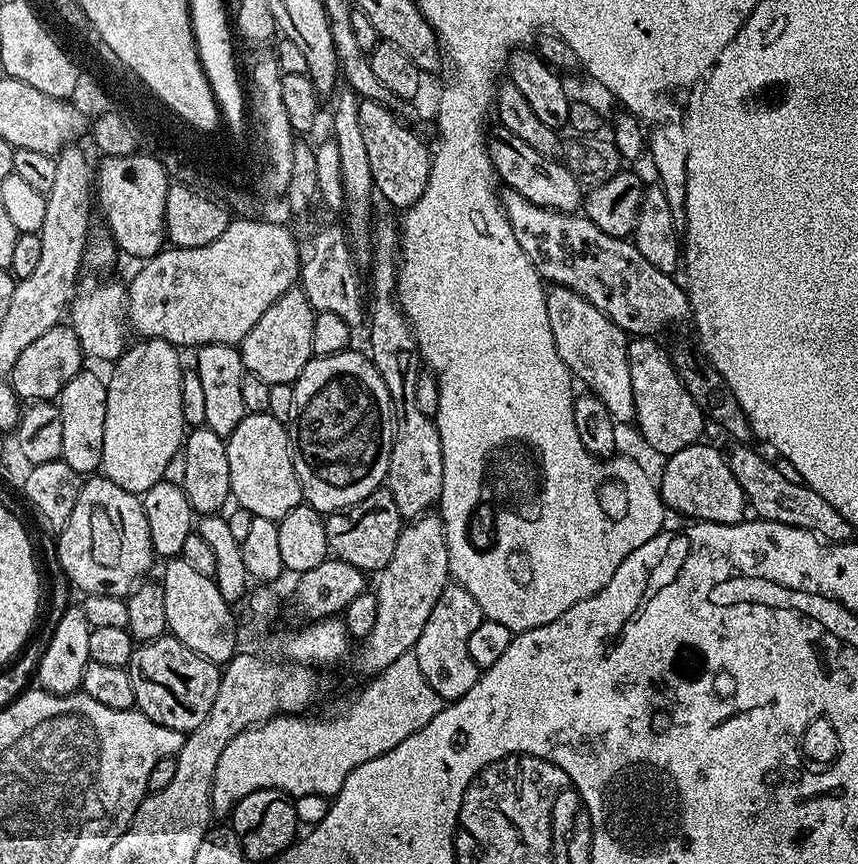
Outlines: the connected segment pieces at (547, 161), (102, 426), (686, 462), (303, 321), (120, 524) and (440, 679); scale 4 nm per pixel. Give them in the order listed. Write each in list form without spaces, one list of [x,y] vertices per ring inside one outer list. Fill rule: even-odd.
[[[509,132],[502,147],[504,160],[493,159],[492,168],[505,187],[512,188],[516,193],[529,198],[536,205],[558,209],[560,212],[575,213],[583,203],[583,189],[576,176],[559,159],[538,153],[534,147],[523,142]]]
[[[81,370],[66,382],[66,386],[58,397],[58,407],[62,418],[62,454],[60,459],[70,466],[70,470],[81,474],[92,474],[100,468],[102,462],[102,434],[106,434],[106,394],[108,386],[105,377],[99,376],[96,372]]]
[[[697,442],[678,450],[663,461],[664,469],[658,476],[658,491],[665,509],[692,516],[693,521],[709,520],[715,524],[736,524],[745,519],[746,501],[734,470],[730,470],[728,457],[723,451]]]
[[[293,286],[286,294],[282,294],[282,298],[278,298],[278,302],[274,302],[274,306],[270,306],[270,310],[266,310],[266,314],[262,314],[262,318],[258,318],[258,322],[254,322],[254,330],[250,330],[250,334],[246,334],[246,338],[241,340],[238,345],[245,373],[262,378],[262,382],[270,385],[295,384],[297,378],[302,374],[302,370],[313,357],[315,321],[316,312],[299,287]]]
[[[103,474],[81,483],[78,502],[74,502],[74,510],[57,540],[60,541],[56,544],[55,559],[67,574],[69,585],[73,589],[81,588],[81,593],[124,598],[137,581],[151,573],[148,571],[154,553],[143,499],[137,493],[122,490],[122,486],[114,486]]]
[[[449,582],[438,594],[438,602],[434,602],[434,610],[430,610],[430,618],[426,618],[426,626],[422,634],[418,634],[418,642],[414,649],[418,658],[418,666],[422,669],[422,675],[426,682],[434,686],[437,694],[451,702],[462,698],[474,682],[480,680],[481,668],[470,658],[470,634],[484,619],[478,602],[474,602],[470,590],[462,585]]]

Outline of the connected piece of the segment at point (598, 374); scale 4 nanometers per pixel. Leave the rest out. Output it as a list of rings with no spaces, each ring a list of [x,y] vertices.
[[[553,285],[546,293],[547,318],[551,333],[562,358],[573,377],[582,380],[586,387],[610,410],[617,425],[631,425],[636,418],[634,410],[634,390],[630,386],[630,366],[628,364],[629,335],[589,300],[568,287]]]

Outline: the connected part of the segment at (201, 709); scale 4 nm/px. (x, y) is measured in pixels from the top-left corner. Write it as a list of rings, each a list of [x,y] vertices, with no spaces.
[[[165,634],[149,644],[137,646],[127,669],[130,686],[134,686],[135,707],[146,718],[185,734],[206,722],[206,714],[210,714],[210,706],[214,706],[218,694],[221,669],[202,658],[202,654],[194,654],[176,636]]]

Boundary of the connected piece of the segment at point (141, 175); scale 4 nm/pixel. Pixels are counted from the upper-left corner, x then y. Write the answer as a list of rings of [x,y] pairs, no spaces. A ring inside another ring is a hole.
[[[140,155],[103,157],[99,161],[100,173],[98,170],[94,176],[94,196],[97,201],[100,199],[100,208],[117,246],[143,262],[160,253],[166,244],[164,215],[170,177],[156,156]]]

